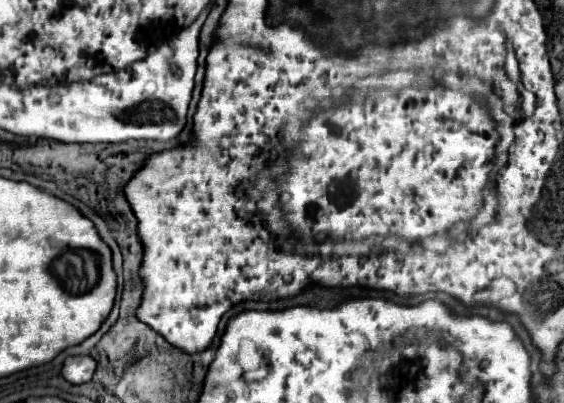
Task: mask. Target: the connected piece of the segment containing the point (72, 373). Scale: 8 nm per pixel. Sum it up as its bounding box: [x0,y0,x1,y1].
[61,354,97,384]

